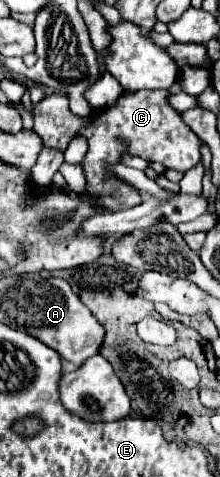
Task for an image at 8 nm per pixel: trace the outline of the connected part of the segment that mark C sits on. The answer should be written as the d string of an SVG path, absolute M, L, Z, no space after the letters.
M160 89L122 93L112 107L96 111L98 113L96 117L92 115L90 127L80 129L80 133L88 137L88 153L82 161L82 167L86 171L86 189L102 197L98 201L104 203L108 211L116 212L123 210L124 207L132 207L140 203L140 193L134 187L122 183L120 179L104 171L104 165L118 163L124 151L138 155L146 161L159 161L166 169L182 173L202 163L200 149L204 141L198 139L198 135L184 123L182 113L172 109L172 105L168 103L168 97L170 93Z

